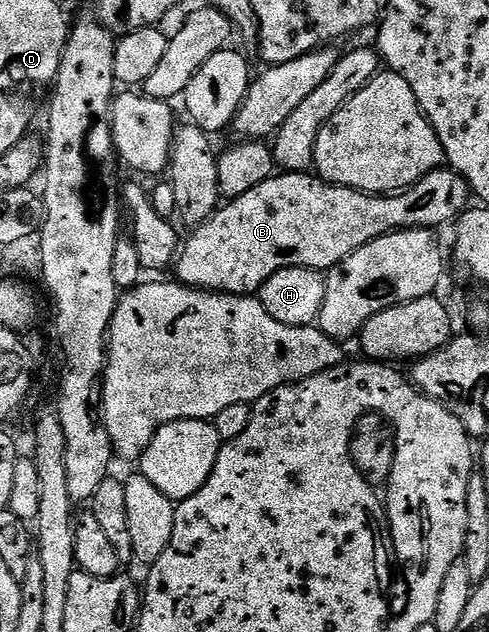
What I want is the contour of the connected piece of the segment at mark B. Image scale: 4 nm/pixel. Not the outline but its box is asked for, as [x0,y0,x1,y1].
[175,168,470,296]

